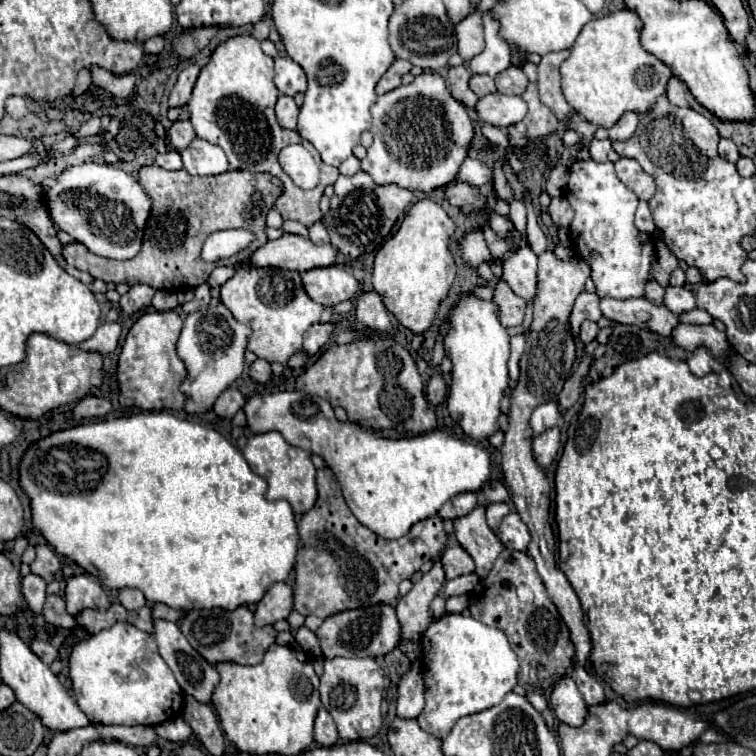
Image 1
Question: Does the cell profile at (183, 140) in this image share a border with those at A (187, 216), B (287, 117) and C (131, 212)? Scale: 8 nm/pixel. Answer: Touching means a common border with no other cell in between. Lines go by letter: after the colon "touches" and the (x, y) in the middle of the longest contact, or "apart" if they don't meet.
A: apart
B: apart
C: apart

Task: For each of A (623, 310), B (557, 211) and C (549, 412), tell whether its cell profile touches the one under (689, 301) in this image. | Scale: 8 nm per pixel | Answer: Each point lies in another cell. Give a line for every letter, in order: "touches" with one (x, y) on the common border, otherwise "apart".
A: touches (670, 310)
B: apart
C: apart

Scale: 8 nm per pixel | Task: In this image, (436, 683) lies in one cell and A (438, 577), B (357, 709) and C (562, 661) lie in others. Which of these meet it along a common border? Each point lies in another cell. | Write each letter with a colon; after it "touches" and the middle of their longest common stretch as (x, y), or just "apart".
A: touches (426, 629)
B: apart
C: touches (507, 639)

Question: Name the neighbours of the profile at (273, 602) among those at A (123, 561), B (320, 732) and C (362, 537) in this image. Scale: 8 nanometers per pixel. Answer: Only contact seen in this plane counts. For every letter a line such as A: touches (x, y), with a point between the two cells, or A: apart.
A: touches (269, 587)
B: apart
C: touches (292, 597)

